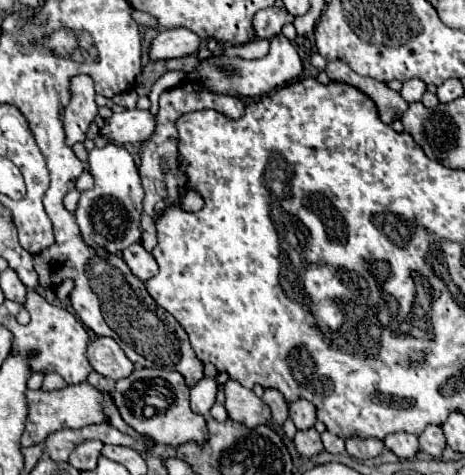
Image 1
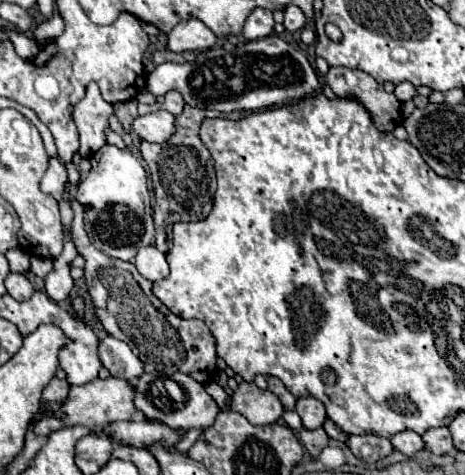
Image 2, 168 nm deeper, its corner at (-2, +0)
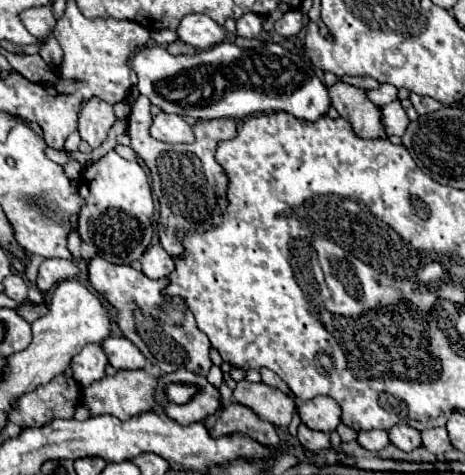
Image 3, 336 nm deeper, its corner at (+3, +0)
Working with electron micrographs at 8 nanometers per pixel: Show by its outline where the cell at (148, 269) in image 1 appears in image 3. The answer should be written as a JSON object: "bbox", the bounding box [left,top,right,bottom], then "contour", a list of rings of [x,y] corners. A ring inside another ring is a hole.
{"bbox":[140,245,174,279],"contour":[[[162,245],[150,247],[140,261],[142,261],[142,273],[152,279],[168,277],[174,269],[174,259],[162,249]]]}

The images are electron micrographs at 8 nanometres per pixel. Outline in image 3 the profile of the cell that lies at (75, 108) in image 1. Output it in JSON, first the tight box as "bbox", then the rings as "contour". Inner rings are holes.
{"bbox":[78,97,116,147],"contour":[[[94,97],[88,103],[84,103],[80,111],[80,117],[78,117],[80,137],[88,141],[90,147],[100,147],[108,137],[108,131],[114,125],[114,121],[116,121],[116,115],[112,105]]]}

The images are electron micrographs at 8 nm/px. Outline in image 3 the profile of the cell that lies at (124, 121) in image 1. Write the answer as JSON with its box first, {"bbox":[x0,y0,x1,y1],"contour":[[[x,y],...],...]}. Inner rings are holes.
{"bbox":[150,113,192,143],"contour":[[[160,113],[154,117],[150,127],[152,137],[164,143],[188,143],[192,141],[192,127],[180,115],[166,115]]]}

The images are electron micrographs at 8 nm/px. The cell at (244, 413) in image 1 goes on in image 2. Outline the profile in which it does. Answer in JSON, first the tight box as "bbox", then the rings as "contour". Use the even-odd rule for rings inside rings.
{"bbox":[231,381,285,425],"contour":[[[241,381],[237,391],[233,393],[231,409],[247,417],[253,425],[275,423],[285,411],[281,401],[271,391],[263,391],[255,383],[247,381]]]}

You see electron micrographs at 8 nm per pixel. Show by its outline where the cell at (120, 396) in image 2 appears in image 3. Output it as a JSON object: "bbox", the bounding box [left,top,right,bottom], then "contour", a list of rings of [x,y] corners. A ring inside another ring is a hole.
{"bbox":[82,369,158,419],"contour":[[[122,369],[112,377],[106,377],[102,381],[96,381],[96,383],[84,387],[82,389],[82,405],[88,407],[92,411],[92,415],[108,413],[118,419],[128,419],[128,417],[134,417],[136,413],[152,411],[152,407],[156,405],[156,401],[154,401],[156,385],[158,385],[158,379],[152,377],[150,373],[146,373],[144,369],[134,369],[134,371]]]}

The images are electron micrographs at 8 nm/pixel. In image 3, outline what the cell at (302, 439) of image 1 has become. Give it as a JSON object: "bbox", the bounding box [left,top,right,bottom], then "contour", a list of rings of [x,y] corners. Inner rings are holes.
{"bbox":[298,423,330,453],"contour":[[[300,423],[300,427],[298,427],[298,441],[302,443],[304,449],[308,449],[312,453],[318,453],[318,451],[330,447],[330,435],[328,433],[308,429],[304,423]]]}

